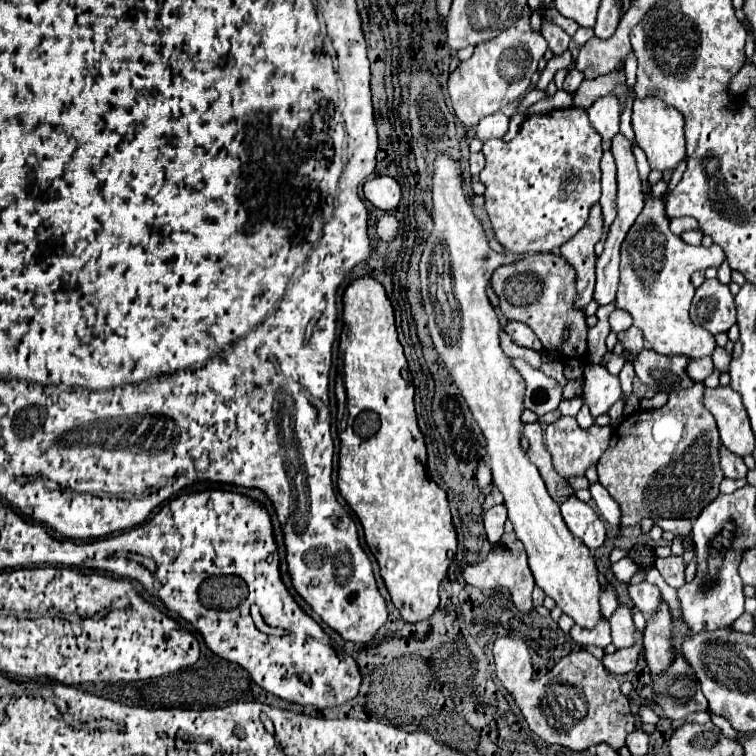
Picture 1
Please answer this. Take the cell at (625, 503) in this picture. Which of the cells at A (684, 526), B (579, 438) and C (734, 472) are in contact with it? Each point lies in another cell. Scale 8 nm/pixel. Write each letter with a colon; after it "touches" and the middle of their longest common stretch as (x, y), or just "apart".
A: touches (674, 517)
B: touches (607, 447)
C: touches (719, 461)

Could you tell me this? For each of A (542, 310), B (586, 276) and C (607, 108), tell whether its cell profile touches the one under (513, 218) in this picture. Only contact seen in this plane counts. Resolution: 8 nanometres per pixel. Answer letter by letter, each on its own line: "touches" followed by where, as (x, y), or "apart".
A: touches (540, 252)
B: touches (580, 229)
C: touches (593, 126)

